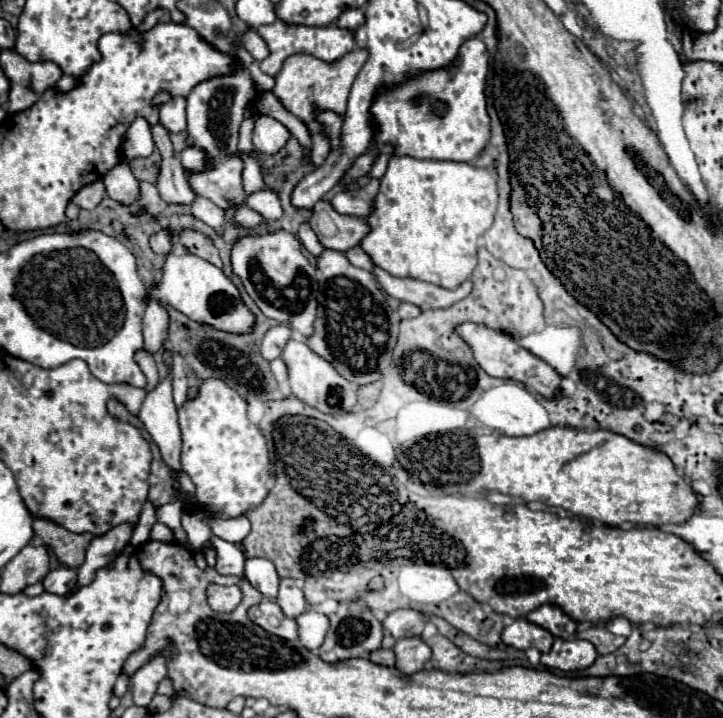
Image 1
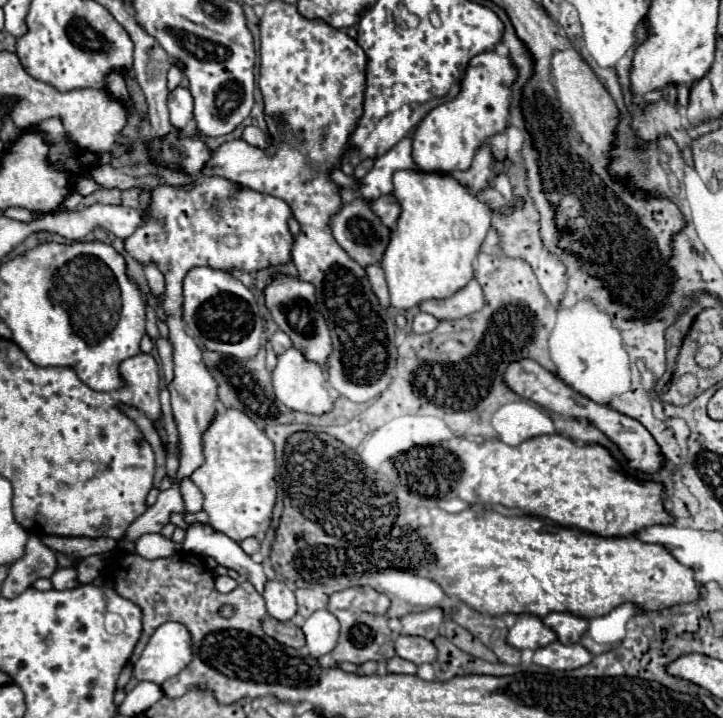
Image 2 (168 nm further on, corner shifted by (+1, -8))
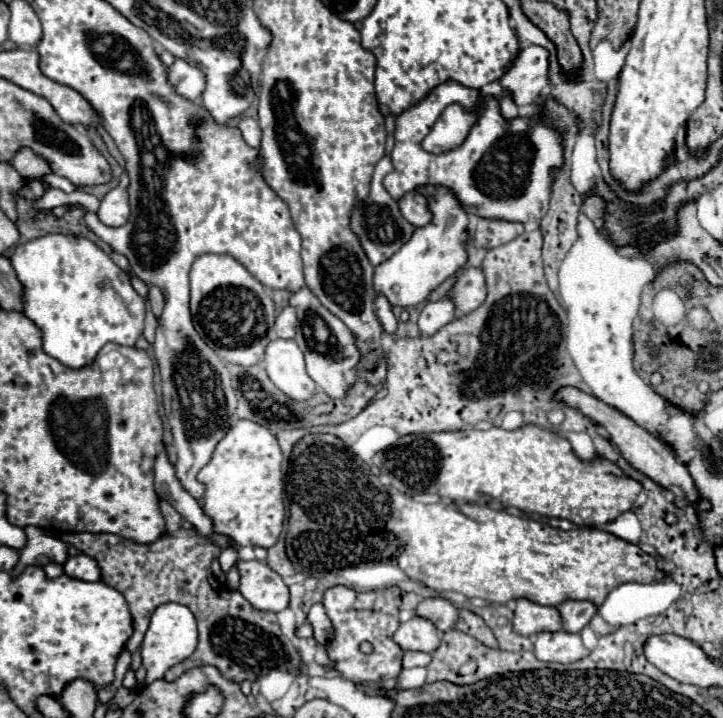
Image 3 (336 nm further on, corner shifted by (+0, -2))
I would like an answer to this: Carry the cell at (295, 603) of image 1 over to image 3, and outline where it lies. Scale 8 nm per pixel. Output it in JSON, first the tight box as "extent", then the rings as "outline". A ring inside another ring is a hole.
{"extent":[237,562,289,612],"outline":[[[237,562],[241,574],[239,592],[257,608],[267,612],[283,612],[289,606],[289,588],[283,578],[265,562]]]}

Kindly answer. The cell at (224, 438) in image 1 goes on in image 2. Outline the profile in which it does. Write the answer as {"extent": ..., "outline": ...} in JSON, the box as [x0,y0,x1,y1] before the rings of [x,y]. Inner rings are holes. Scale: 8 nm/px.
{"extent":[190,412,276,542],"outline":[[[218,412],[204,432],[204,464],[190,476],[204,496],[204,512],[214,530],[242,542],[268,532],[276,504],[274,442],[244,412]]]}

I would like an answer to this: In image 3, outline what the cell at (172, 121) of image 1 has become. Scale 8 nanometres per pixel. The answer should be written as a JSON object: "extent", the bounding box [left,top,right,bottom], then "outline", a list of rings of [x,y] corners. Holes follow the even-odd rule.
{"extent":[167,58,205,102],"outline":[[[175,58],[173,66],[167,72],[169,84],[175,88],[175,92],[189,102],[199,102],[201,92],[205,88],[205,76],[197,66],[187,64],[181,58]]]}

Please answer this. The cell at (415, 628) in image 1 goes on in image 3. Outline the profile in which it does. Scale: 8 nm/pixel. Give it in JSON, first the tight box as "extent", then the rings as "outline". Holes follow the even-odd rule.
{"extent":[415,596,457,632],"outline":[[[439,596],[437,598],[425,598],[423,602],[419,602],[415,614],[431,620],[435,624],[435,628],[441,632],[451,630],[457,622],[457,608],[449,600],[439,598]]]}

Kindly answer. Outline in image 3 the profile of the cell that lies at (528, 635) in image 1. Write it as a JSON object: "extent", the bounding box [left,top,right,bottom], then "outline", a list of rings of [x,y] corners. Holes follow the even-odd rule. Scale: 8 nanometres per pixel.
{"extent":[513,598,561,636],"outline":[[[519,598],[515,608],[513,630],[521,636],[531,636],[539,632],[559,632],[561,630],[561,616],[557,608],[541,606],[531,600]]]}

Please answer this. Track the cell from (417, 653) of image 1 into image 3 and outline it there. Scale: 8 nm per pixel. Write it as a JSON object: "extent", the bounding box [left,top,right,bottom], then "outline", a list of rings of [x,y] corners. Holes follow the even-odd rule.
{"extent":[395,616,441,654],"outline":[[[413,616],[399,626],[399,630],[395,632],[395,642],[403,650],[431,654],[433,650],[437,650],[437,644],[441,644],[441,632],[433,624],[429,624],[429,620]]]}

